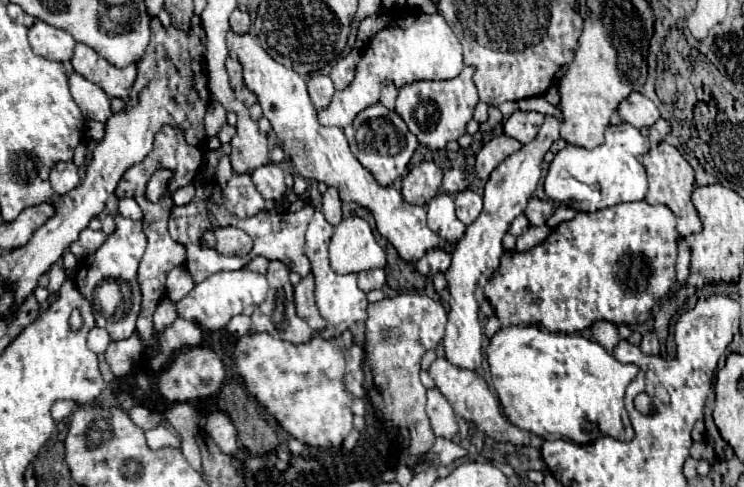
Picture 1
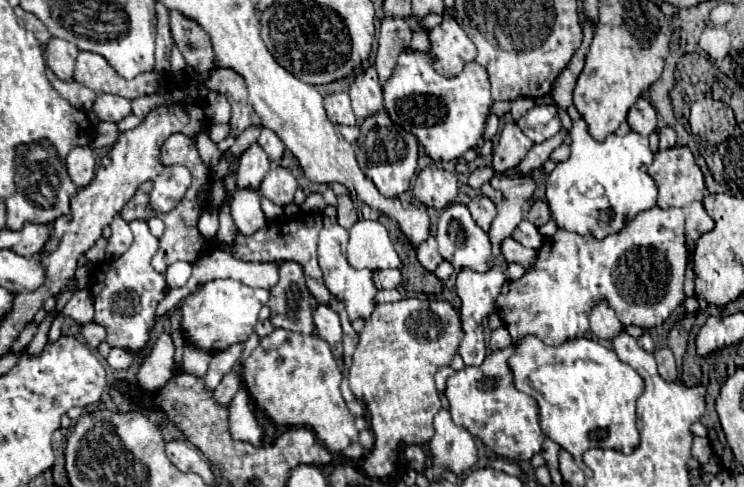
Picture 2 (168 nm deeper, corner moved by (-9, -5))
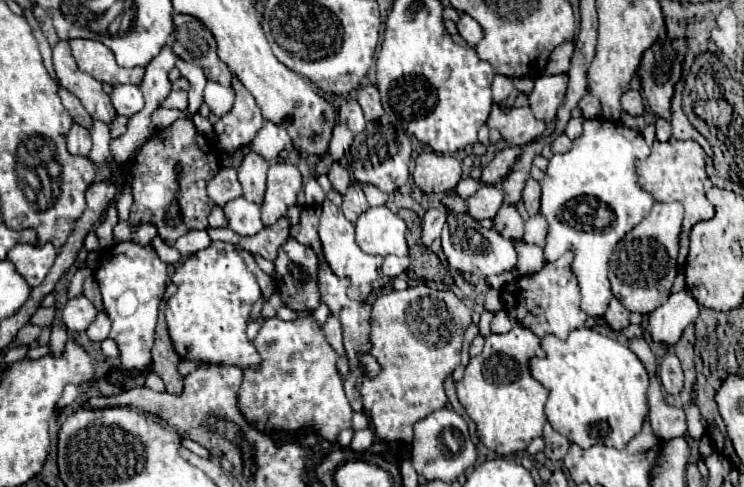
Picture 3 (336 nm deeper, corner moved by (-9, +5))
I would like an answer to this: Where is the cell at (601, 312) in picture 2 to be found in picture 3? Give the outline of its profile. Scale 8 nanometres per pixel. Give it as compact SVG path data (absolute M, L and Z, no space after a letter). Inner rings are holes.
M586 118L584 132L576 140L572 140L572 148L564 154L554 154L546 176L542 178L542 208L540 212L548 218L550 230L546 236L544 256L548 262L554 260L554 252L566 252L570 248L576 250L576 258L572 270L580 284L582 294L582 310L592 318L602 318L608 310L608 302L614 298L608 282L608 258L614 246L624 238L628 230L632 230L642 218L650 212L654 198L648 190L644 190L638 182L636 161L645 159L650 154L638 130L630 130L620 122L604 120L604 118ZM580 198L598 198L612 212L610 224L604 228L582 226L572 222L574 214L568 210L568 204L576 204Z

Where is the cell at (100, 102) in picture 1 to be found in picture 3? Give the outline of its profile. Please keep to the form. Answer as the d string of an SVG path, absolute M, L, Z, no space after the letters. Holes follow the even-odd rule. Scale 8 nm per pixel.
M124 84L124 86L114 86L110 100L120 116L134 116L144 108L144 98L138 86L134 84Z

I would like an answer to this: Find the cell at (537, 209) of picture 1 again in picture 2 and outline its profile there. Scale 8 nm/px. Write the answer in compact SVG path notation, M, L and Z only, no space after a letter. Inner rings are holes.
M534 200L534 204L530 206L528 214L526 214L526 220L530 220L534 226L542 226L550 220L550 208L546 202L542 200Z

